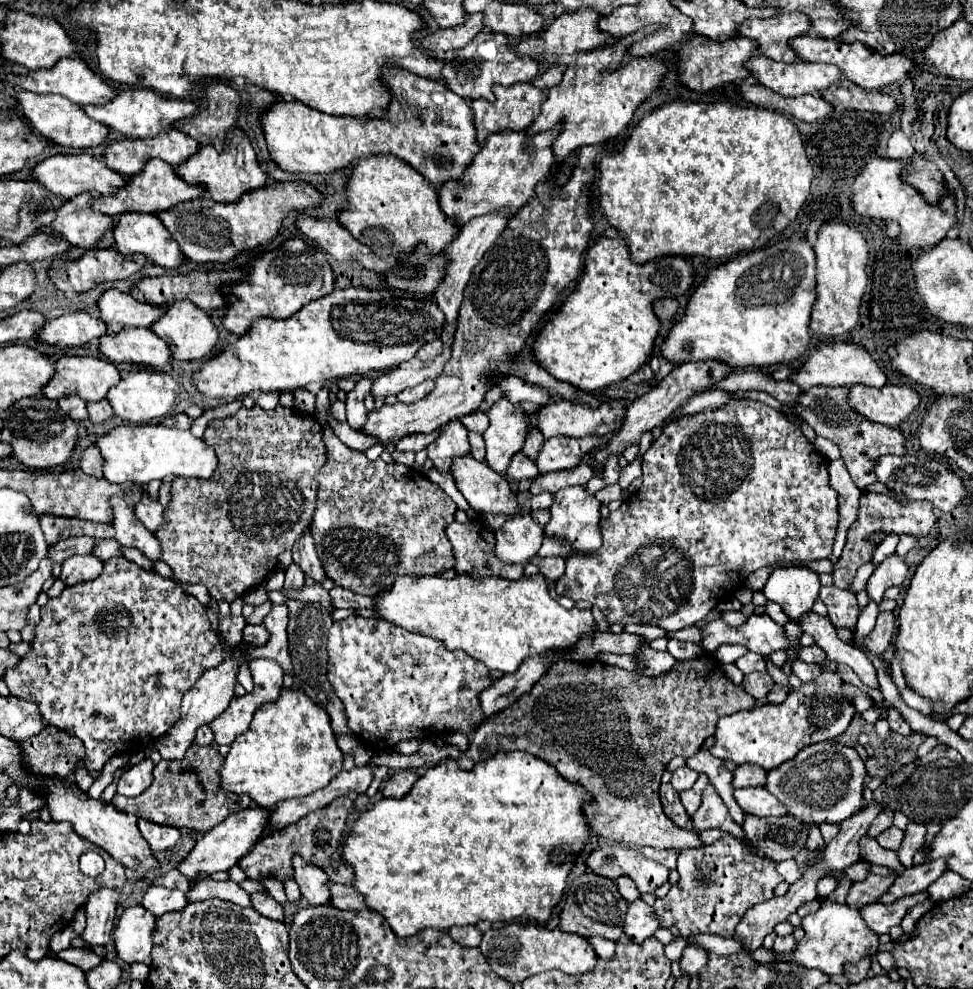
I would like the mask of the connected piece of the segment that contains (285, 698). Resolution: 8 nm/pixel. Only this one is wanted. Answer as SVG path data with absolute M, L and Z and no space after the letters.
M281 690L277 702L263 704L251 722L251 728L245 734L239 734L229 746L229 754L219 770L219 788L233 794L247 794L259 808L273 808L281 800L309 796L315 790L325 788L343 766L343 752L335 744L333 728L329 724L329 714L315 706L305 694L297 690Z

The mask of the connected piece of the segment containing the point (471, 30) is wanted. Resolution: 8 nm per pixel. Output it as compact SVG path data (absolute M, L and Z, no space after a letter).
M471 14L465 18L463 24L455 26L455 28L445 28L445 30L437 30L429 36L419 36L419 44L425 50L457 50L467 46L467 42L471 42L471 38L475 38L475 34L479 34L483 30L483 14Z

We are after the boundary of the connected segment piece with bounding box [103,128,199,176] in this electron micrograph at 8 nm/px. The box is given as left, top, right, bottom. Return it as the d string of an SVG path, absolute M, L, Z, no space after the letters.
M171 128L171 130L165 130L165 132L159 132L157 136L151 136L151 138L143 138L143 140L133 140L133 138L121 138L117 142L111 142L107 148L105 148L105 154L103 154L103 160L107 164L107 168L115 170L117 174L121 176L133 176L133 174L139 174L139 170L145 166L147 160L151 158L161 158L163 162L169 162L171 166L179 166L183 164L189 156L193 156L195 152L199 150L199 144L189 138L187 134Z

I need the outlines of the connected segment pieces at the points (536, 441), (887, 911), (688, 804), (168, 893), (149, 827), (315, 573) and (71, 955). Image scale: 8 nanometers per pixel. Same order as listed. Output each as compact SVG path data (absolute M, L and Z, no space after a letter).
M531 430L525 438L525 444L523 444L523 454L527 454L531 460L535 460L535 454L539 452L539 446L543 444L543 434L539 434L539 430Z
M919 892L911 898L903 898L903 902L895 902L895 906L877 906L877 904L865 906L865 908L861 908L861 916L863 916L867 928L881 936L881 934L887 934L891 926L901 924L903 916L907 914L909 908L913 908L915 904L925 902L925 900L929 900L929 896L925 892Z
M699 774L693 788L689 788L685 792L679 792L679 798L681 798L681 802L683 802L689 816L693 816L695 810L701 806L701 792L703 792L703 786L707 786L707 782L709 782L709 778L705 774Z
M149 886L149 890L141 900L141 906L153 916L163 916L165 912L181 910L183 904L187 904L187 898L183 892L167 890L163 886Z
M139 820L139 830L153 852L173 848L181 836L181 832L173 826L169 826L169 828L167 826L155 826L153 822L147 822L147 820Z
M305 530L303 536L293 544L291 552L293 552L293 562L301 566L305 576L311 576L315 582L325 580L325 570L323 570L319 556L317 556L317 550L313 546L313 538L311 538L309 530Z
M67 948L67 950L57 952L55 956L77 966L77 968L81 968L83 972L89 972L91 968L101 964L101 958L93 950L87 950L87 948Z

